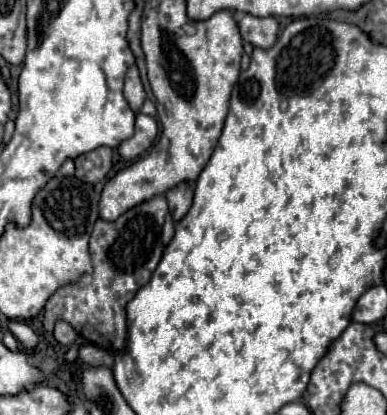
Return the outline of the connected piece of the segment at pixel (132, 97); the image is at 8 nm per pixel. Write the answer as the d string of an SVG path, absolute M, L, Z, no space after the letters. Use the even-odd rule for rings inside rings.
M132 65L132 67L128 69L128 73L126 73L124 97L126 97L126 101L128 101L128 105L130 105L130 109L132 109L134 113L140 111L140 107L142 107L142 103L144 103L144 99L146 99L146 91L144 91L144 87L142 87L142 81L140 81L138 67L136 67L136 65Z

